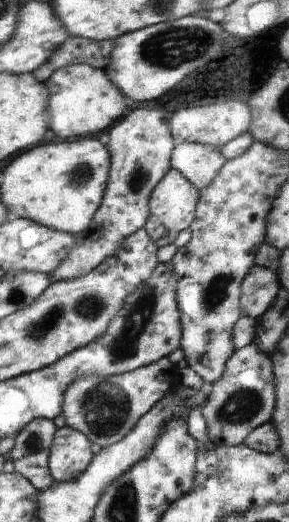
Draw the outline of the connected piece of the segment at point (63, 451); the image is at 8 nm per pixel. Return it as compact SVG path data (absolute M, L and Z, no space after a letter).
M72 427L58 428L51 444L49 469L55 482L70 482L90 468L90 440Z

